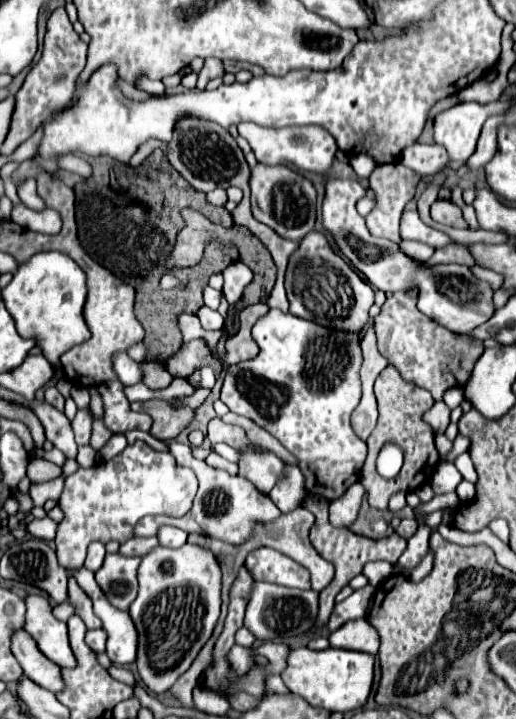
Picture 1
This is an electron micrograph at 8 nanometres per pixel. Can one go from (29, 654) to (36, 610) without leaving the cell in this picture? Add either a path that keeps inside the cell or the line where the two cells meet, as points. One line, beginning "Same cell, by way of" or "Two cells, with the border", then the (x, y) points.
Two cells, with the border (24, 630), (28, 631), (29, 635), (37, 642), (39, 651), (49, 661), (52, 661), (62, 669)

